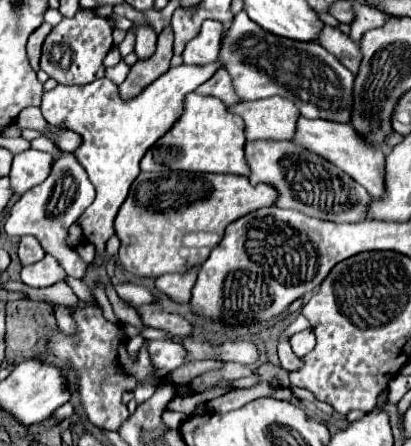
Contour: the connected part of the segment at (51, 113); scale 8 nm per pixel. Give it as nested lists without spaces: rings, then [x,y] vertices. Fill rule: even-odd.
[[[218,61],[210,65],[178,65],[170,67],[156,81],[152,81],[134,99],[122,99],[118,85],[106,77],[92,81],[90,85],[56,85],[52,91],[42,95],[42,115],[54,125],[54,119],[62,119],[68,129],[82,135],[84,143],[76,149],[76,157],[86,169],[94,189],[94,203],[78,217],[82,237],[96,247],[94,267],[100,267],[106,259],[106,241],[114,235],[114,217],[124,203],[130,185],[138,177],[138,163],[144,153],[162,137],[182,113],[184,95],[194,91],[198,85],[208,81],[212,73],[220,67]]]

